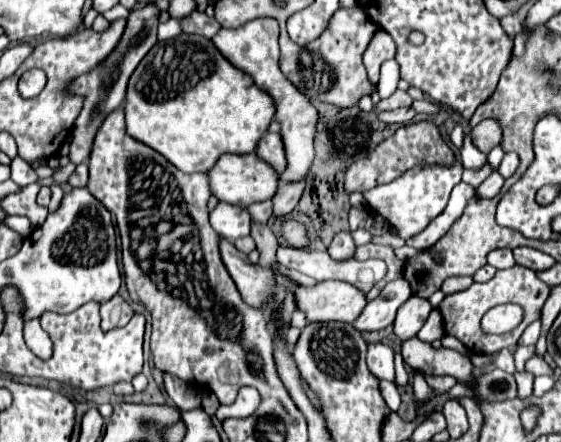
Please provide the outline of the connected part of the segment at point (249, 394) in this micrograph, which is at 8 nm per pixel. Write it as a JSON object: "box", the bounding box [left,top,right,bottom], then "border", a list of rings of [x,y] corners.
{"box":[215,386,261,422],"border":[[[245,386],[245,388],[239,390],[237,400],[231,406],[219,406],[215,416],[221,422],[227,420],[227,418],[247,418],[259,408],[259,404],[261,404],[259,392],[255,388],[251,388],[251,386]]]}

